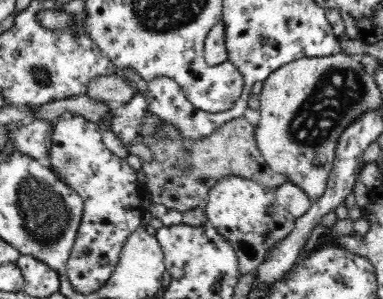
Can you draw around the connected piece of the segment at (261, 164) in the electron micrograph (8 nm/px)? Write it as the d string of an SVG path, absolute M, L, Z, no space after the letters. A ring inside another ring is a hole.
M148 112L141 125L141 141L154 155L154 161L142 163L141 170L147 177L145 190L151 194L151 201L162 203L168 210L183 213L200 207L202 201L207 199L210 189L221 178L228 176L258 182L264 189L277 188L288 181L285 176L272 171L266 164L256 144L255 126L244 118L230 121L215 133L197 140L156 140L152 134L158 123L159 118Z

